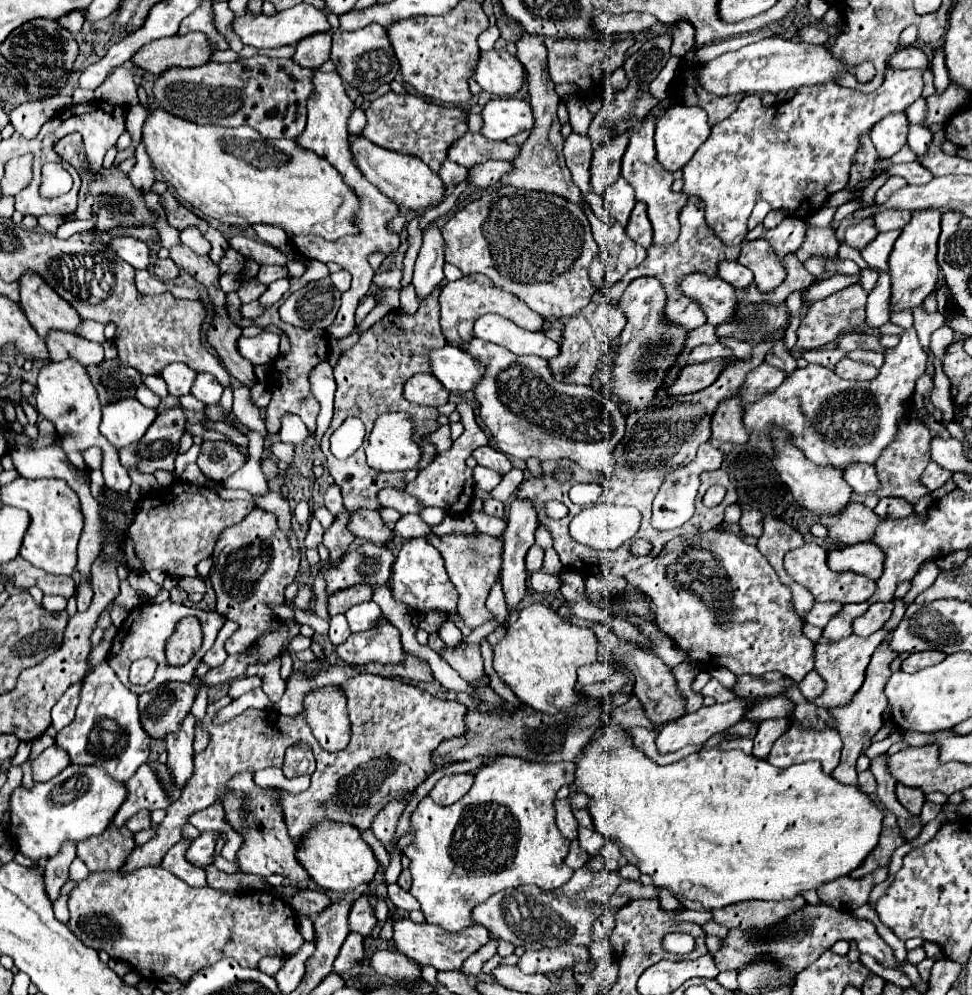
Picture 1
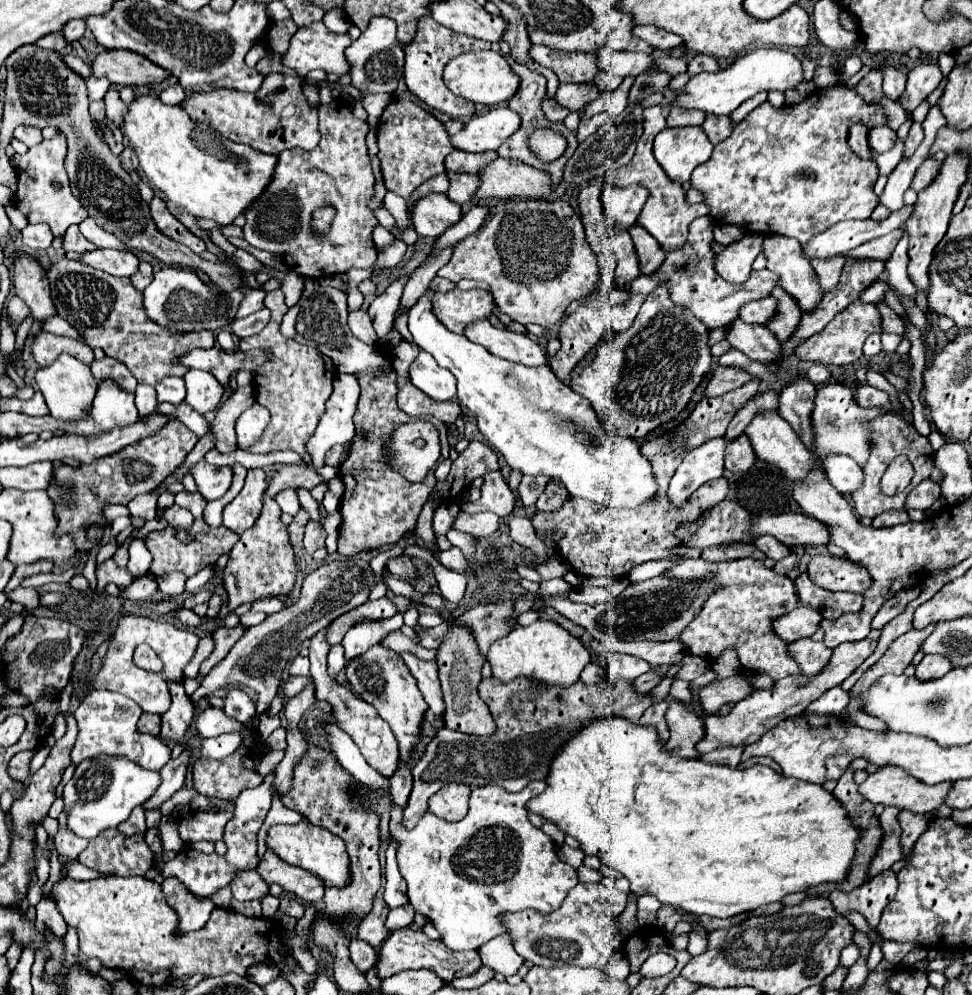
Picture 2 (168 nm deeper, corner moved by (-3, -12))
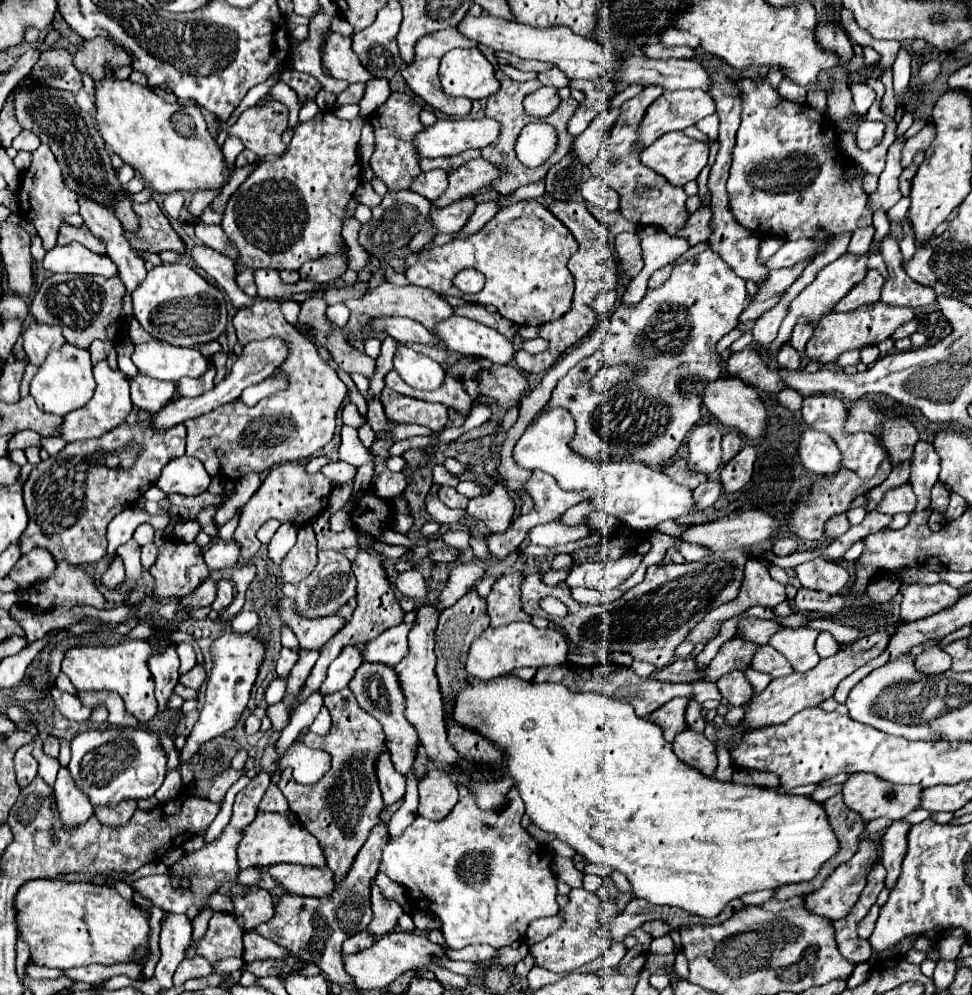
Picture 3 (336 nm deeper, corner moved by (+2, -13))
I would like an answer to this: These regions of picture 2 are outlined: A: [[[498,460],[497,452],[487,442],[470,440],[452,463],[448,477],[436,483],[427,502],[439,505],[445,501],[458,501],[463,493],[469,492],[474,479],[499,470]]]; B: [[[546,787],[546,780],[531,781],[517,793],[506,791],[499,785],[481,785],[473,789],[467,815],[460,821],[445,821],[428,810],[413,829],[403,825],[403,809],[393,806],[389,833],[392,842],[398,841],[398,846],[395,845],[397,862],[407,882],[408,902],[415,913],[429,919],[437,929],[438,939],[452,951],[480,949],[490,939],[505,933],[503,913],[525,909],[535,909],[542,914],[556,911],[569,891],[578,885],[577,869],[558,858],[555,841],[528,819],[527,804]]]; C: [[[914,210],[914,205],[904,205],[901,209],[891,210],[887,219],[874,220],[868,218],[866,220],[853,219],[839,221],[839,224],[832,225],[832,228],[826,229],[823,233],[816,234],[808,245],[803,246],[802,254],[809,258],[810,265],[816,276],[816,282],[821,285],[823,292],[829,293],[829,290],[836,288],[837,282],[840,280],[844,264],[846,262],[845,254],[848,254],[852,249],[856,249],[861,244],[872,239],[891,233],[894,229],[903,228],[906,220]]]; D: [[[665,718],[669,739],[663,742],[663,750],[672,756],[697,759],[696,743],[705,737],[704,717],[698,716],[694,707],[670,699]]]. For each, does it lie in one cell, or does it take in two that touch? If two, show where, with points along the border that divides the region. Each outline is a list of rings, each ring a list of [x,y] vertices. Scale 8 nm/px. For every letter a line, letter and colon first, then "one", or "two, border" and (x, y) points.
A: one
B: one
C: two, border (843, 255), (839, 253), (828, 256), (825, 259), (819, 257), (809, 258)
D: one

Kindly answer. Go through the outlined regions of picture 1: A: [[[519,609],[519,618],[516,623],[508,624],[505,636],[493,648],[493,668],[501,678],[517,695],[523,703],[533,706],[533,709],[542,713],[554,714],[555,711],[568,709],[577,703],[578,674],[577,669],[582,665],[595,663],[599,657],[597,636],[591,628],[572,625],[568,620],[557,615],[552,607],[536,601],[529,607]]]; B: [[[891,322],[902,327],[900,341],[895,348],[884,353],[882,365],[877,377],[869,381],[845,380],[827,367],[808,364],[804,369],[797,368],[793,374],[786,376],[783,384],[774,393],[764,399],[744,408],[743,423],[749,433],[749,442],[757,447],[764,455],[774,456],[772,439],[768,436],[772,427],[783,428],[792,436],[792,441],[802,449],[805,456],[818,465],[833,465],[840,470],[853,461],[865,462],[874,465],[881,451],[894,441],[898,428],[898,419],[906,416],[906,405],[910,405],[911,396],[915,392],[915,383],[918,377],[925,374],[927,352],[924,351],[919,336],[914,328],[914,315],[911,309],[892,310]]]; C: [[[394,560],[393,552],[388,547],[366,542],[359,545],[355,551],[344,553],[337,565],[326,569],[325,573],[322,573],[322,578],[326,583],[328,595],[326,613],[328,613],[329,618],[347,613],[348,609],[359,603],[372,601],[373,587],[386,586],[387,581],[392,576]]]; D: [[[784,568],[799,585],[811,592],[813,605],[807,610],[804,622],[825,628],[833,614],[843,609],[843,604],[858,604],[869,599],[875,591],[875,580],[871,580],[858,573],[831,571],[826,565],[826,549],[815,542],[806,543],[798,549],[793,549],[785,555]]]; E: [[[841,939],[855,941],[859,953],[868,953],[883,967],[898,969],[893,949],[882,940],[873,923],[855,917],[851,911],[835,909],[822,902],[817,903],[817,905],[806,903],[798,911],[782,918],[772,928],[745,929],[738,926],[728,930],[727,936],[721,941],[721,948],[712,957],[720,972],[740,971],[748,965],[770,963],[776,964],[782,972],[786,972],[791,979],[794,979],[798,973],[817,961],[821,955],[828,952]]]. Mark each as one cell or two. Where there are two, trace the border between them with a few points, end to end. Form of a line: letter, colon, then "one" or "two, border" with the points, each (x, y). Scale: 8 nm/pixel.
A: one
B: one
C: two, border (372, 587), (366, 583), (355, 584), (328, 596)
D: two, border (814, 602), (837, 600), (842, 604)
E: one

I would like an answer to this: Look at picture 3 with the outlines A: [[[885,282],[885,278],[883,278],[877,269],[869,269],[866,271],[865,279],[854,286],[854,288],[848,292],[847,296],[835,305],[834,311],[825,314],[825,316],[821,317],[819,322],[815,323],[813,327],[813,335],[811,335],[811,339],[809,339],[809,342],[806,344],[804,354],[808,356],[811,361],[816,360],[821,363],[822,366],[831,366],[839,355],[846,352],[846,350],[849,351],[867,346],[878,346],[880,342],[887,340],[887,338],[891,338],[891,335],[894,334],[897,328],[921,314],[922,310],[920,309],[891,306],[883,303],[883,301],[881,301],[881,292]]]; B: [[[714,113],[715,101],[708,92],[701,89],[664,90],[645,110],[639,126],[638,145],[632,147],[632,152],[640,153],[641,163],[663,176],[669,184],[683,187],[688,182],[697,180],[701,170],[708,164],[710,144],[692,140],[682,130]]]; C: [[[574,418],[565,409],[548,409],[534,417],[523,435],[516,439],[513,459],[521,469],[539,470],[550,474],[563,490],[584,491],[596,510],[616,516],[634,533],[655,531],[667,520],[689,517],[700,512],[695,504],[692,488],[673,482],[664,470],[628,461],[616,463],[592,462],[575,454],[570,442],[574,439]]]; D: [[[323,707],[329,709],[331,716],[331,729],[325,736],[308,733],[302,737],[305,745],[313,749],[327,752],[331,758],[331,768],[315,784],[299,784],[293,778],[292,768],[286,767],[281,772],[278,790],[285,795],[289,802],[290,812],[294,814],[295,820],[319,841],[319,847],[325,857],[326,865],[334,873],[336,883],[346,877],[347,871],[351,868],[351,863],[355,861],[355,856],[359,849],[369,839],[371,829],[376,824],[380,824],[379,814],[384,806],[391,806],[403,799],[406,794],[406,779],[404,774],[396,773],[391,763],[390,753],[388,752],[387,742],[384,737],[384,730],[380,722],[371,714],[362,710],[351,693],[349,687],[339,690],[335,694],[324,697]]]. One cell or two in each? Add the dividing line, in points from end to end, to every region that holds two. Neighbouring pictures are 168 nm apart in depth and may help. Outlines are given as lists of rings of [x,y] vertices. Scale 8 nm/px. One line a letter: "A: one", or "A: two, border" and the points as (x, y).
A: two, border (880, 301), (861, 305), (849, 311), (834, 311)
B: two, border (681, 131), (673, 130), (664, 133), (640, 153)
C: one
D: two, border (387, 752), (381, 753), (375, 761), (375, 777), (378, 783), (380, 798), (384, 805)

